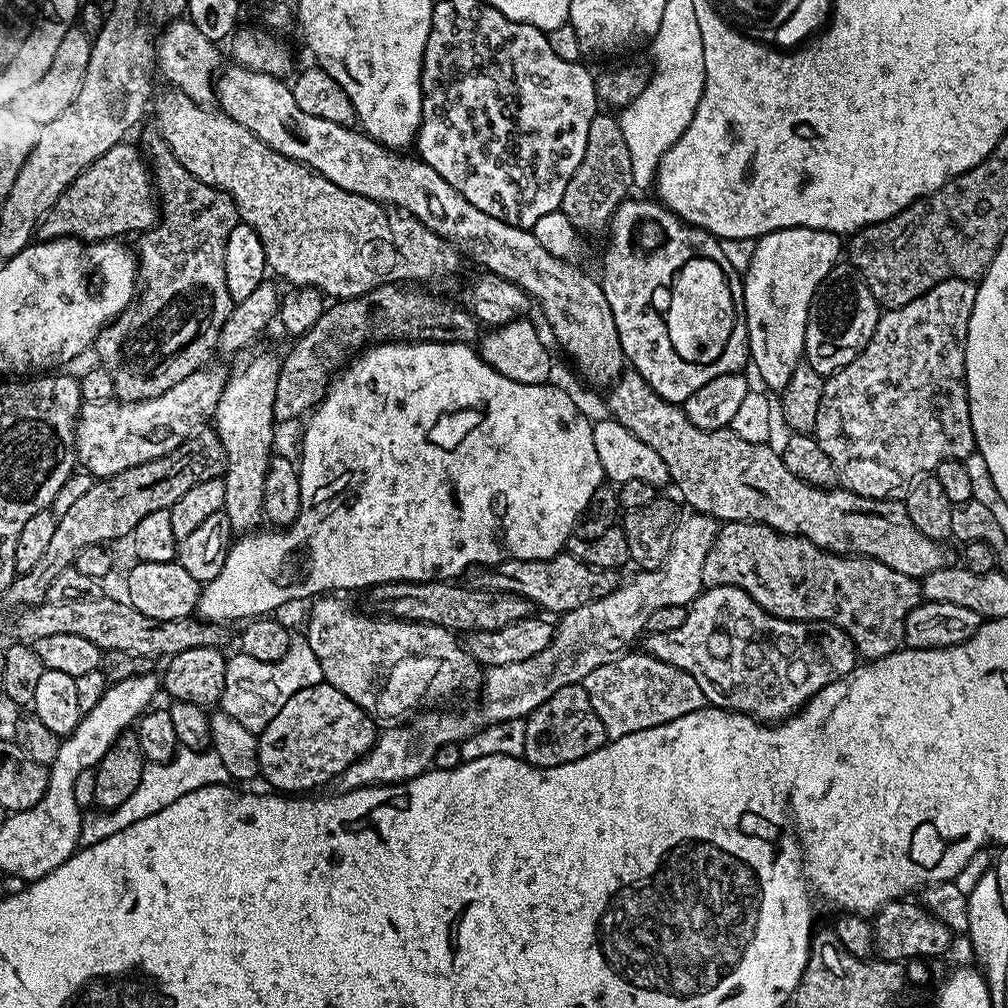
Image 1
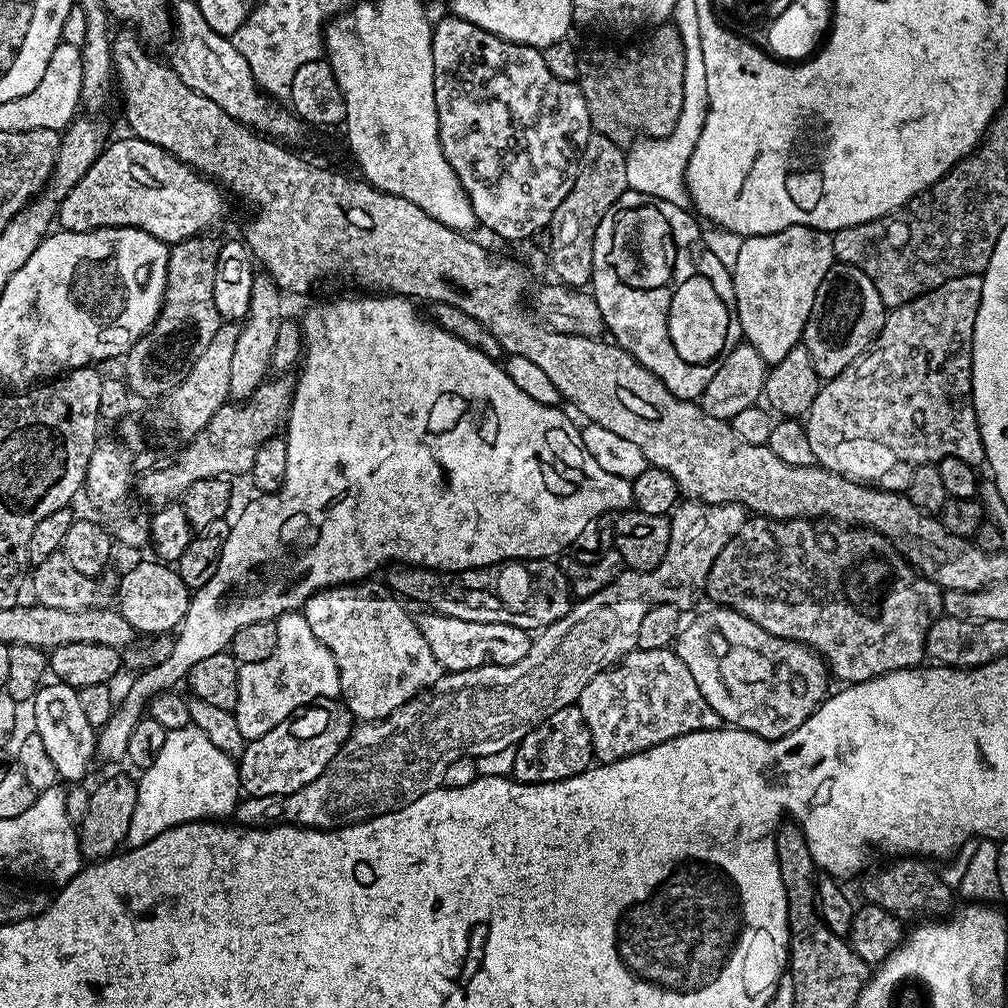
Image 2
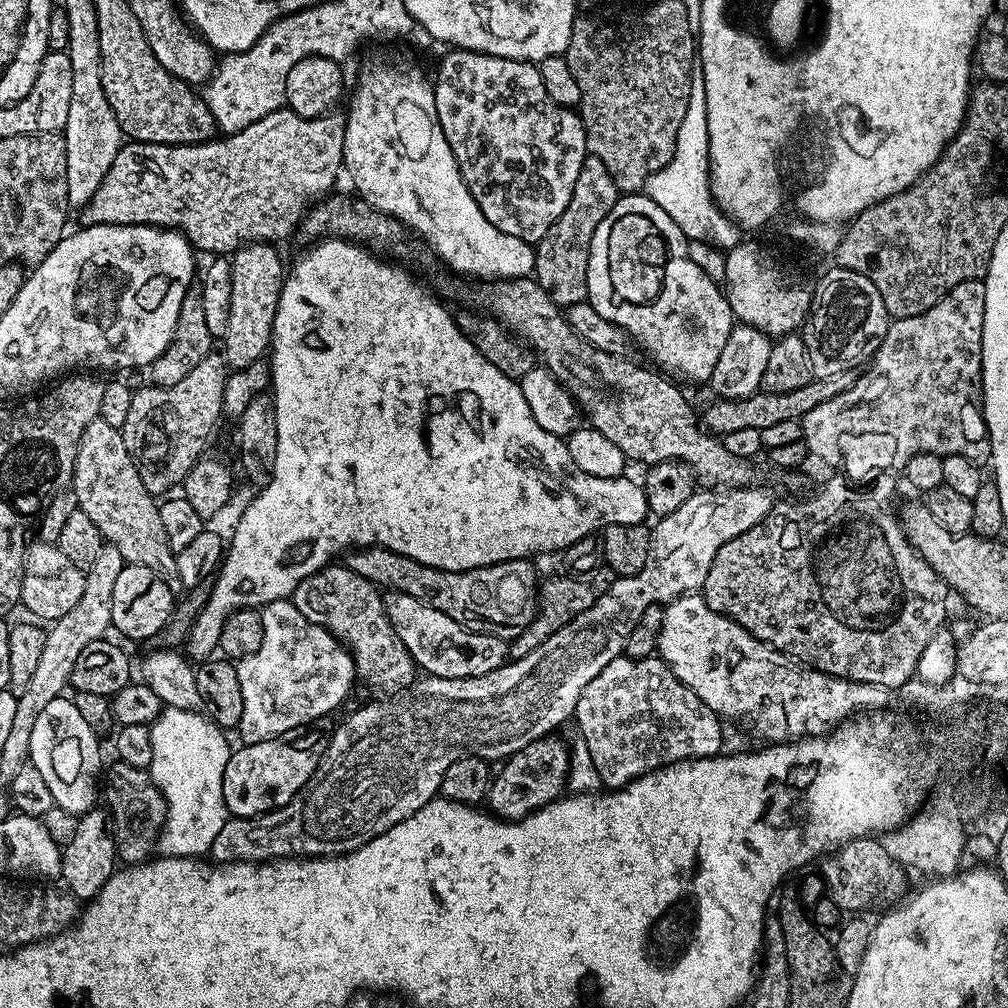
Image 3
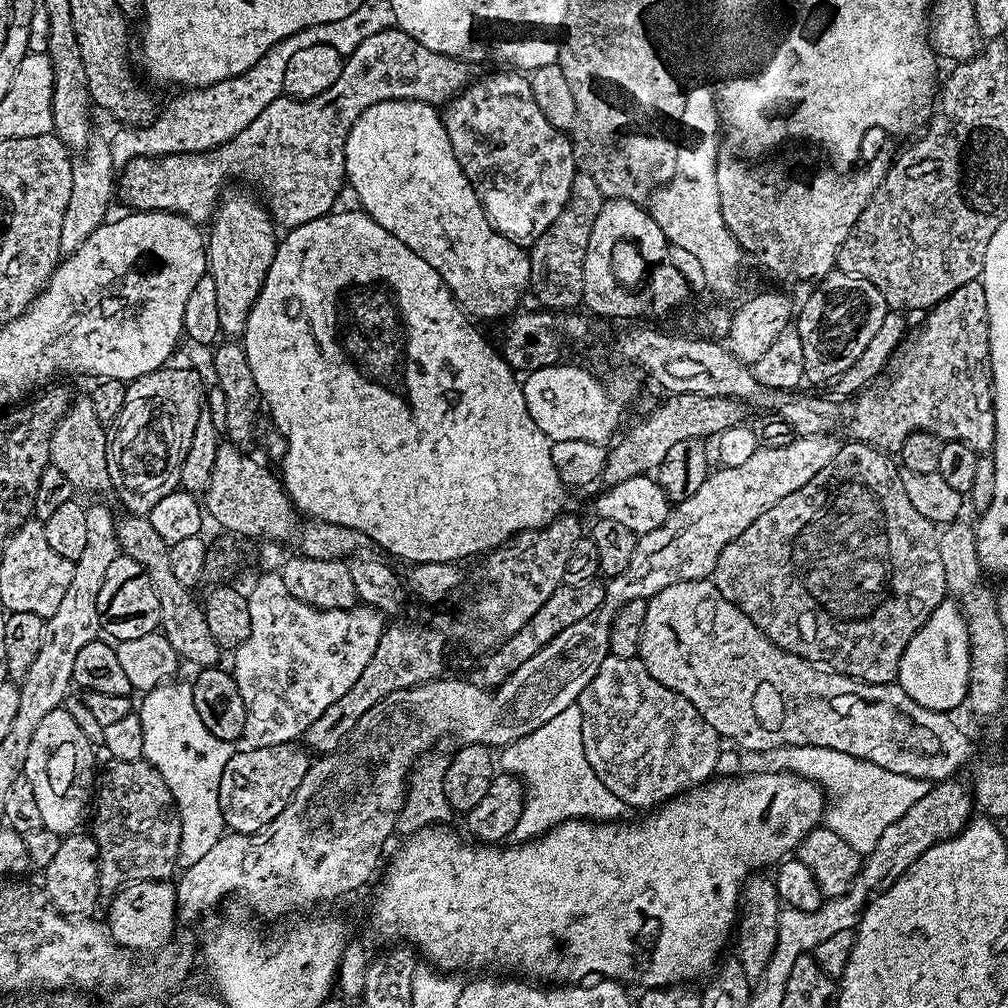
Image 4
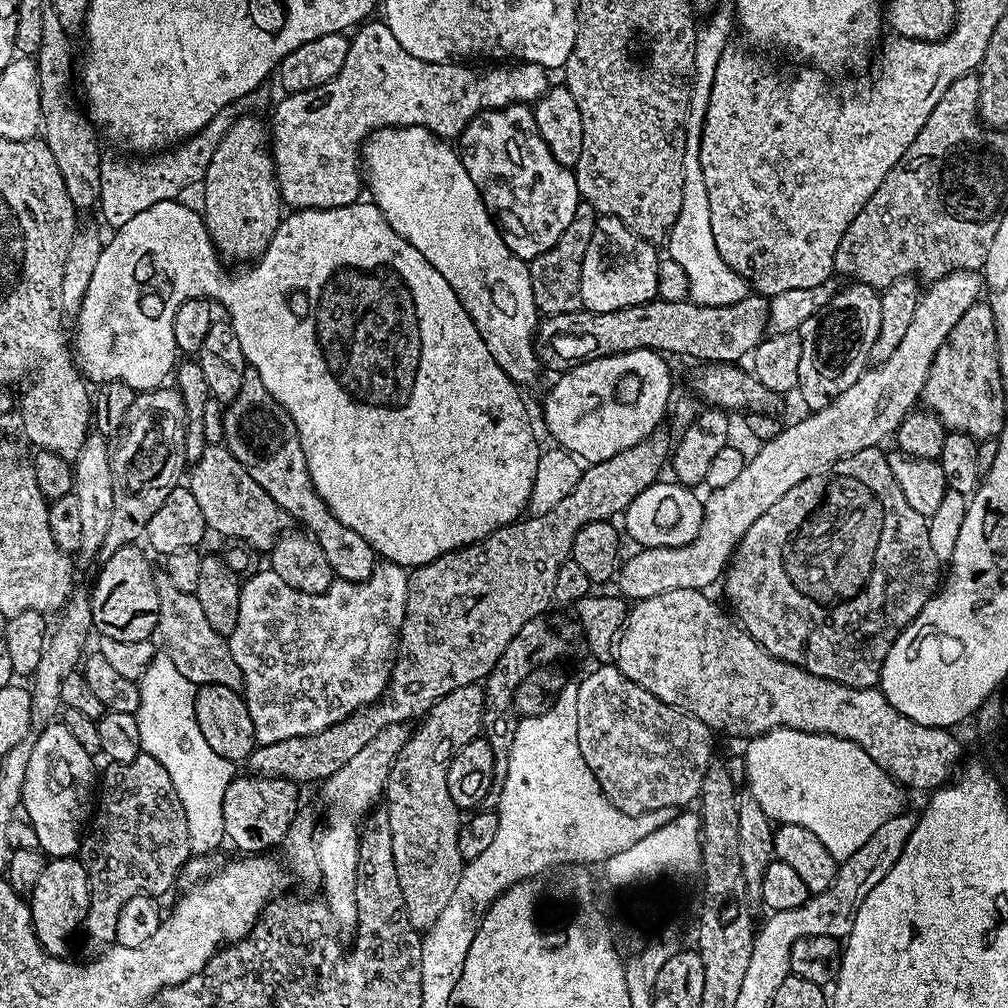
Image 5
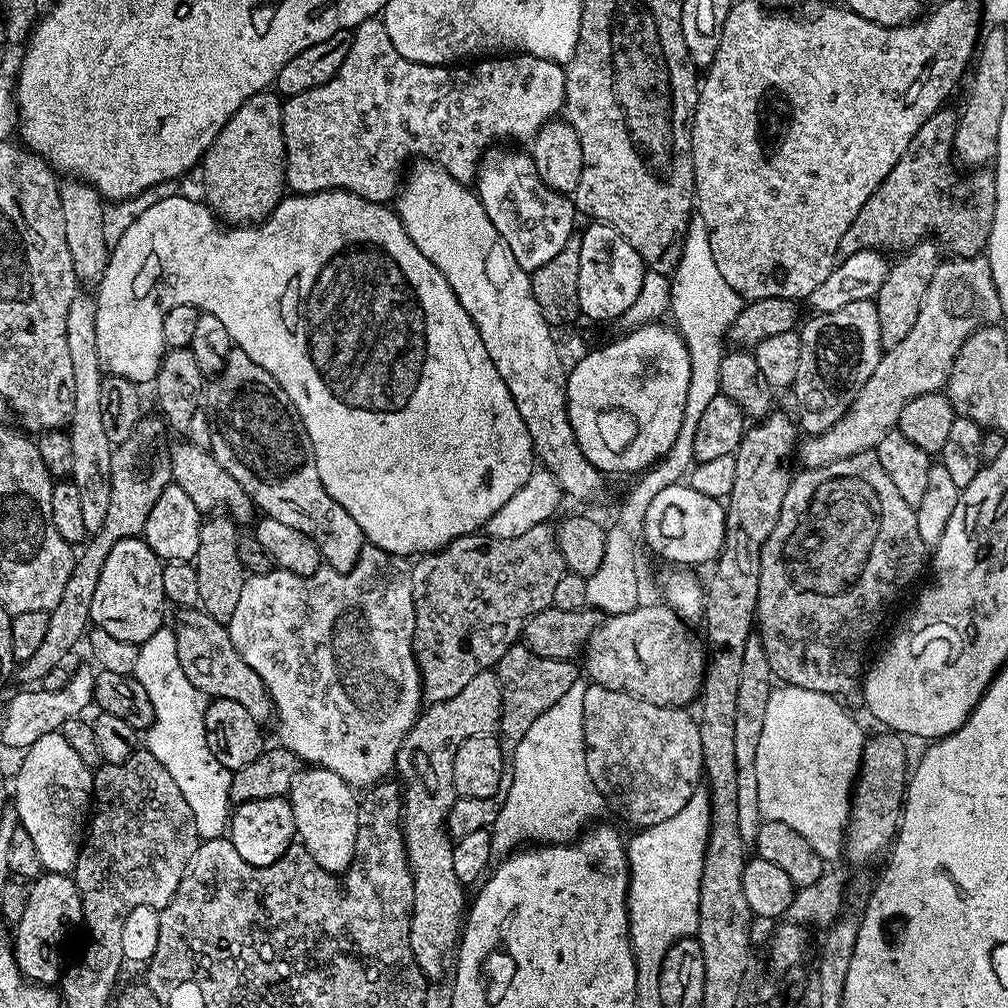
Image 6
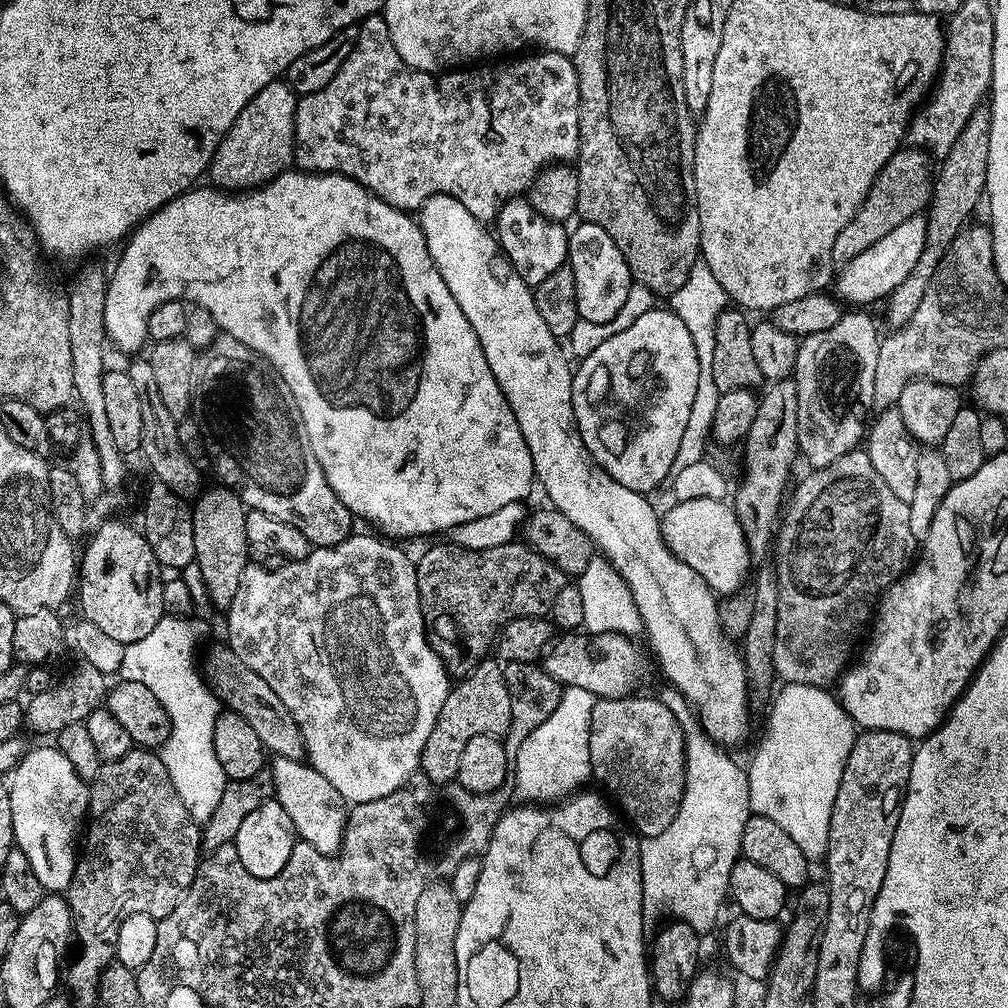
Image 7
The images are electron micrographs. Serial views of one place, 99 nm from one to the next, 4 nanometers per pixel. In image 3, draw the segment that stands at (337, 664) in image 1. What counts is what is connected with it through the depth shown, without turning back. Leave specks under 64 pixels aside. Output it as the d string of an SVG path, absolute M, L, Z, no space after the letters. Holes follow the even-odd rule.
M340 562L329 563L328 567L319 568L298 582L290 599L307 620L322 626L346 645L356 664L359 683L377 688L380 691L377 693L391 694L407 688L417 679L418 669L412 655L402 646L398 634L394 634L394 626L386 619L381 589L362 578L362 574L354 574L354 570Z

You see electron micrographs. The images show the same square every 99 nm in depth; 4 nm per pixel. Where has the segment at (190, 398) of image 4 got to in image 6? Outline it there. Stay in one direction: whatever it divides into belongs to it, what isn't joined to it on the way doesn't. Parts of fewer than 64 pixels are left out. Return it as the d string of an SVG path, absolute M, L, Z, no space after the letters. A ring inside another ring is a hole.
M145 415L134 434L130 434L126 442L117 444L112 449L110 507L106 509L106 522L102 522L100 529L79 549L78 555L73 559L70 578L66 578L66 587L62 590L62 599L48 613L45 637L42 638L37 653L21 661L15 669L15 679L24 683L21 685L38 684L50 670L64 662L63 659L79 640L81 643L90 626L90 602L94 602L94 589L98 586L98 574L102 574L102 566L106 566L106 554L110 554L118 541L131 536L139 537L143 533L146 518L150 518L150 510L154 510L154 502L158 502L161 487L171 479L167 455L163 451L156 452L160 439L166 433L166 425L163 419L153 416Z

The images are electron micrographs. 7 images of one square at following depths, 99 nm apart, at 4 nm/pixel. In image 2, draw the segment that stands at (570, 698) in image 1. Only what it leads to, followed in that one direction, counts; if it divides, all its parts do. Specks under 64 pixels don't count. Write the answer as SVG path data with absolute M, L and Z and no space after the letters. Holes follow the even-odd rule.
M577 705L556 708L546 719L527 732L516 746L511 775L523 784L541 784L574 777L594 762L589 728Z

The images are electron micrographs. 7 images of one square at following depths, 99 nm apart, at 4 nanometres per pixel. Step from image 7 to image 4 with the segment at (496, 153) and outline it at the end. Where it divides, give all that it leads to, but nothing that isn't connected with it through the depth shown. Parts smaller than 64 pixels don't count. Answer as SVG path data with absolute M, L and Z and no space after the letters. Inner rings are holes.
M401 28L384 29L366 38L352 56L345 59L342 74L338 74L330 90L322 90L322 94L309 100L293 100L287 94L279 96L250 126L246 126L240 134L217 148L208 152L174 153L172 156L159 158L134 157L119 173L119 195L124 195L129 209L138 212L176 212L193 224L204 226L216 215L216 205L220 203L225 191L224 183L235 176L241 176L245 185L251 186L263 197L273 221L281 229L297 228L306 222L314 222L329 215L337 207L336 199L339 198L340 191L345 191L344 147L362 110L387 100L421 100L433 106L447 105L448 101L468 87L468 68L465 61L455 60L452 56L438 54L438 50L422 46L422 42L418 42Z

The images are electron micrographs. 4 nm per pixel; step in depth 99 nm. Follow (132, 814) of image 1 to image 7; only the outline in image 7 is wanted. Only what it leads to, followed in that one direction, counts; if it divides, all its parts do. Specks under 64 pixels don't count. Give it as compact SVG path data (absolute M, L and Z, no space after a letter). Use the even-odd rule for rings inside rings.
M163 616L146 638L138 638L138 642L125 647L118 676L120 680L142 682L162 702L172 729L158 755L170 774L170 782L174 782L174 790L178 790L178 798L182 798L188 813L202 826L214 814L229 778L214 754L214 722L222 705L204 683L197 661L192 661L204 628L203 622L196 619Z

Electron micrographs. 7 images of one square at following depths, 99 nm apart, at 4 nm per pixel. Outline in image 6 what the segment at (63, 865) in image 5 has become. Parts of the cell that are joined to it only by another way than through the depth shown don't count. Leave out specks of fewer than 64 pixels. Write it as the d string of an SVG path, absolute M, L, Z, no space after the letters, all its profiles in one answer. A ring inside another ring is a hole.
M44 872L31 881L26 898L26 911L22 918L14 925L16 932L16 944L14 940L14 951L16 953L16 965L24 975L25 980L34 984L52 986L59 981L62 975L62 963L60 964L60 943L68 932L71 924L79 925L83 921L82 898L78 894L78 886L71 875L62 872Z

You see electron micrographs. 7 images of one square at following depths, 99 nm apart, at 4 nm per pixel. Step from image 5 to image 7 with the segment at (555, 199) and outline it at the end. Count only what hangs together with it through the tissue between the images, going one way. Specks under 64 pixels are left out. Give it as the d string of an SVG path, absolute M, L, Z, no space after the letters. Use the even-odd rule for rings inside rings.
M524 198L504 201L494 221L494 235L501 252L529 286L540 284L550 274L554 274L554 270L565 267L568 259L568 233L569 229L563 223L540 216Z

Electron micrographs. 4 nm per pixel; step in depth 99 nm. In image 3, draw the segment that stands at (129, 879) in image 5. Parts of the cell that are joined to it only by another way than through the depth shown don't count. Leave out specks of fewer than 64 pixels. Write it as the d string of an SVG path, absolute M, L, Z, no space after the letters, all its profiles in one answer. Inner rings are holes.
M119 762L113 764L108 777L106 772L102 780L102 800L110 813L110 834L116 839L117 857L125 865L143 864L153 855L152 847L157 847L164 819L168 817L168 807L164 795L145 769Z

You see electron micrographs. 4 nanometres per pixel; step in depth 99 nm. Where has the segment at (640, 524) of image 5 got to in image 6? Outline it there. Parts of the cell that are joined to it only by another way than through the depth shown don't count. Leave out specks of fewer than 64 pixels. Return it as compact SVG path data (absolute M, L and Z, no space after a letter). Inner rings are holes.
M681 482L666 486L654 494L654 502L646 509L642 540L672 566L692 566L715 561L724 544L725 505L715 496L698 494L698 490Z

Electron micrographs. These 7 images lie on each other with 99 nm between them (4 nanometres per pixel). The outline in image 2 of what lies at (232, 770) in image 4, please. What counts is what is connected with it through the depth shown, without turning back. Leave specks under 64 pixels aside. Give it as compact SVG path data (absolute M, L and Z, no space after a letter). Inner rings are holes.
M339 699L314 700L297 708L291 716L278 722L274 730L262 734L262 738L245 743L244 753L238 758L241 789L248 796L279 796L281 798L302 790L302 786L314 782L314 778L318 778L322 770L326 770L326 766L334 758L334 754L338 754L338 750L346 742L353 727L354 717Z

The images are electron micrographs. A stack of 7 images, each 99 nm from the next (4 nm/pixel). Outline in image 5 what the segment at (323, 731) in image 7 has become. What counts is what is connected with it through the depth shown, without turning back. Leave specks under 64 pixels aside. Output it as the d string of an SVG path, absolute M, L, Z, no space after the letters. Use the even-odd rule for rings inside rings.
M380 562L372 571L372 577L369 580L350 582L336 578L325 592L294 590L294 586L286 586L286 582L282 582L282 578L278 578L278 574L271 570L256 572L241 583L237 625L234 626L232 635L227 637L227 642L230 646L230 654L234 654L234 662L238 662L238 670L242 670L244 679L242 695L250 710L250 722L254 722L257 745L282 742L286 738L313 736L315 732L326 730L332 724L337 724L338 721L359 712L361 708L377 703L385 695L392 674L392 661L398 651L400 627L404 621L408 573L409 569L402 567L401 564Z

